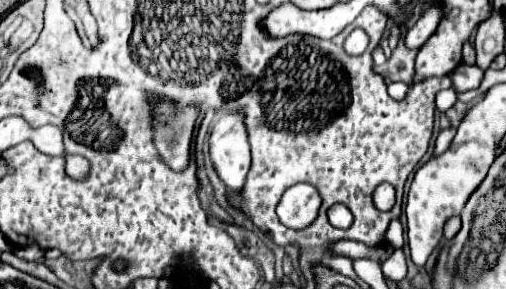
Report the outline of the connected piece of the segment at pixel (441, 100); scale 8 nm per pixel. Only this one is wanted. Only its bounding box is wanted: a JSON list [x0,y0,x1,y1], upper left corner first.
[435,89,457,111]

